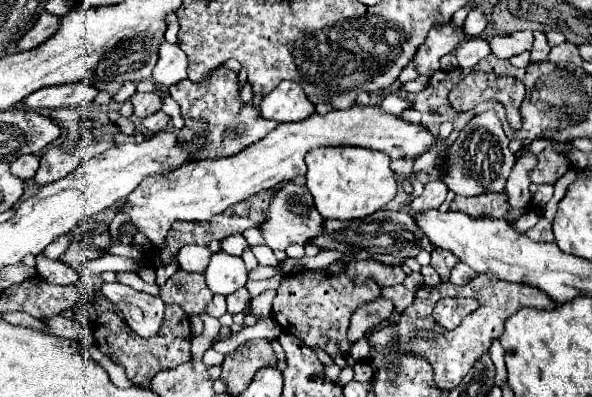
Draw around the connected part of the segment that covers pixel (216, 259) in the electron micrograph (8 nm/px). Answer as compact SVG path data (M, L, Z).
M218 251L210 257L206 267L206 285L214 295L230 295L246 283L246 267L240 257L232 257L224 251Z

